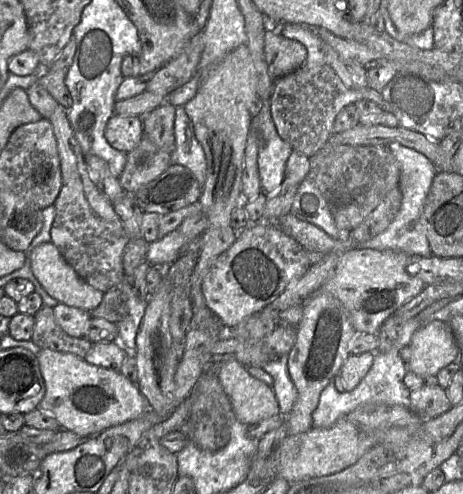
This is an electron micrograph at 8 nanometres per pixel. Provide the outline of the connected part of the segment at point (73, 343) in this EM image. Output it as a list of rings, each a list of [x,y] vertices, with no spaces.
[[[43,306],[34,316],[31,341],[41,349],[74,354],[80,358],[89,352],[92,342],[86,337],[75,338],[66,334],[57,324],[53,308]]]

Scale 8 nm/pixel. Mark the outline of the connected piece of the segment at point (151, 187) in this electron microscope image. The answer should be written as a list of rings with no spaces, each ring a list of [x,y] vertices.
[[[172,163],[160,176],[131,195],[143,213],[164,216],[199,203],[201,193],[202,187],[190,170]]]

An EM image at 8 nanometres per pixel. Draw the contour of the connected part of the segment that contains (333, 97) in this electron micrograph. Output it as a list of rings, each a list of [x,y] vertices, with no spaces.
[[[302,65],[274,81],[270,98],[271,117],[280,138],[290,144],[293,150],[310,158],[327,144],[333,134],[334,120],[341,109],[361,99],[373,101],[383,110],[389,110],[380,92],[369,87],[346,87],[329,65],[315,68]]]

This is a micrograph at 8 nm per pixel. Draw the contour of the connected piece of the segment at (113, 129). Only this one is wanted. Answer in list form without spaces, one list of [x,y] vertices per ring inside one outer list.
[[[113,114],[107,122],[105,138],[116,150],[129,153],[143,137],[143,118]]]

